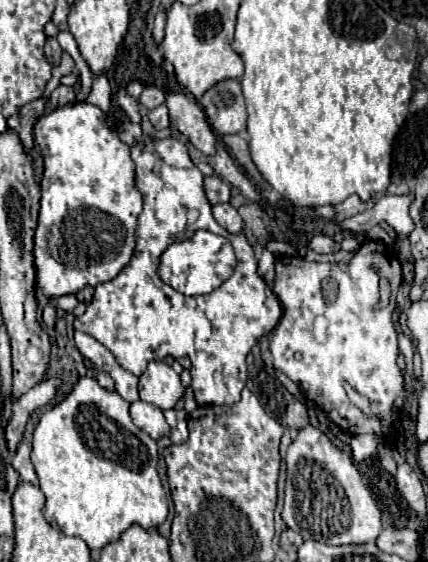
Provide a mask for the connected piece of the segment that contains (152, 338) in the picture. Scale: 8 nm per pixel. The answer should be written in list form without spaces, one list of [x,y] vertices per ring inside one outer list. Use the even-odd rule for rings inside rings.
[[[143,134],[131,146],[131,160],[135,162],[135,184],[143,196],[143,212],[137,218],[135,252],[133,252],[131,262],[127,264],[127,268],[123,268],[117,278],[95,286],[93,300],[87,306],[85,314],[75,318],[75,328],[85,334],[91,334],[97,342],[101,342],[115,356],[115,360],[119,362],[121,368],[129,370],[135,376],[141,376],[145,372],[147,362],[153,358],[189,356],[191,378],[193,378],[191,388],[193,388],[197,404],[199,406],[207,406],[207,404],[233,406],[239,402],[241,390],[245,388],[245,380],[247,380],[245,356],[257,344],[257,340],[261,336],[265,336],[267,332],[271,332],[277,326],[279,316],[281,316],[281,304],[279,304],[277,296],[271,292],[271,288],[265,284],[265,280],[257,274],[257,258],[255,258],[253,248],[249,246],[245,234],[229,234],[225,228],[221,228],[211,214],[209,202],[207,202],[207,210],[205,210],[203,174],[189,160],[187,146],[183,142],[171,140],[171,138],[153,140]],[[189,210],[197,210],[197,224],[187,222]],[[197,230],[209,230],[213,234],[227,238],[237,254],[237,268],[235,268],[235,276],[225,280],[217,290],[189,300],[159,280],[157,262],[169,244],[187,240]]]

